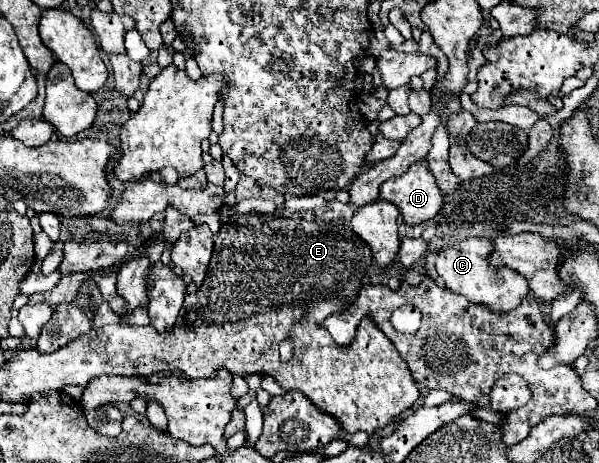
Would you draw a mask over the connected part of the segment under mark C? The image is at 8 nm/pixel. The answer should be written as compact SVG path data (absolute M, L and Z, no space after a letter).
M475 237L465 239L461 243L451 245L445 251L441 251L437 255L435 267L437 267L437 273L441 275L441 279L445 281L445 287L449 291L463 295L471 303L487 305L489 311L495 311L501 315L501 313L507 313L507 311L519 307L521 299L525 299L529 295L529 285L519 273L515 273L507 267L493 269L487 263L487 257L491 251L493 251L493 243L487 239L475 239Z

